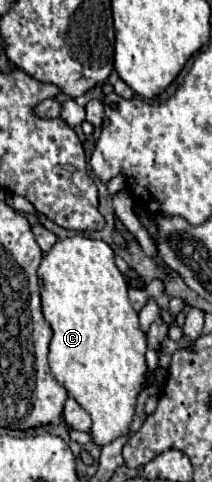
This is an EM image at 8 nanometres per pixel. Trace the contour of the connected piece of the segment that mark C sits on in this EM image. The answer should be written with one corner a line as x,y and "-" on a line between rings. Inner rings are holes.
74,236
58,240
42,258
38,268
42,280
42,312
52,328
50,340
50,368
52,376
68,390
68,394
90,414
90,436
96,446
106,446
112,440
128,434
136,414
136,398
146,382
146,332
140,330
138,314
128,302
128,286
122,272
114,264
112,248
102,240

